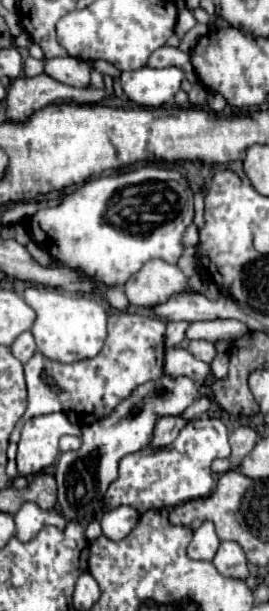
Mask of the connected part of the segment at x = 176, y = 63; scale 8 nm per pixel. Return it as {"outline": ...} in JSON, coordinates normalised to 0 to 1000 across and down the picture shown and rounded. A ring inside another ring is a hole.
{"outline":[[[591,77],[591,83],[576,83],[546,103],[554,110],[665,110],[673,116],[703,119],[717,116],[717,106],[710,106],[710,93],[695,87],[680,87],[673,80],[658,77]]]}

